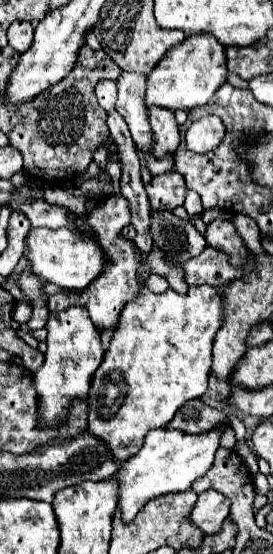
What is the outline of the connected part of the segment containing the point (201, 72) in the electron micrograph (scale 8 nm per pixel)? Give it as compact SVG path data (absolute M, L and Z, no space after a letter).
M195 34L173 46L165 58L147 76L145 106L161 106L169 110L191 110L209 102L217 88L225 82L227 62L225 48L211 34Z

